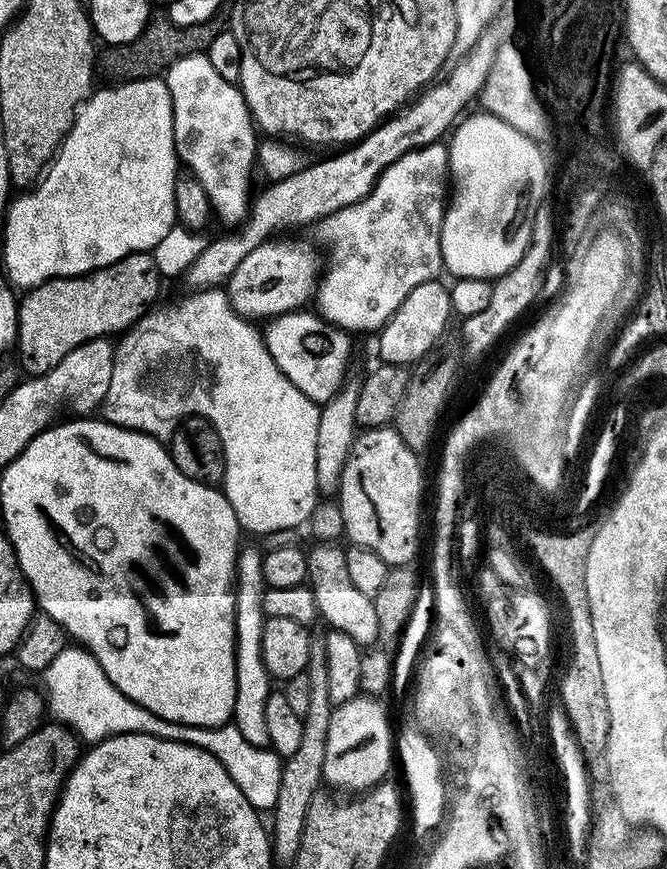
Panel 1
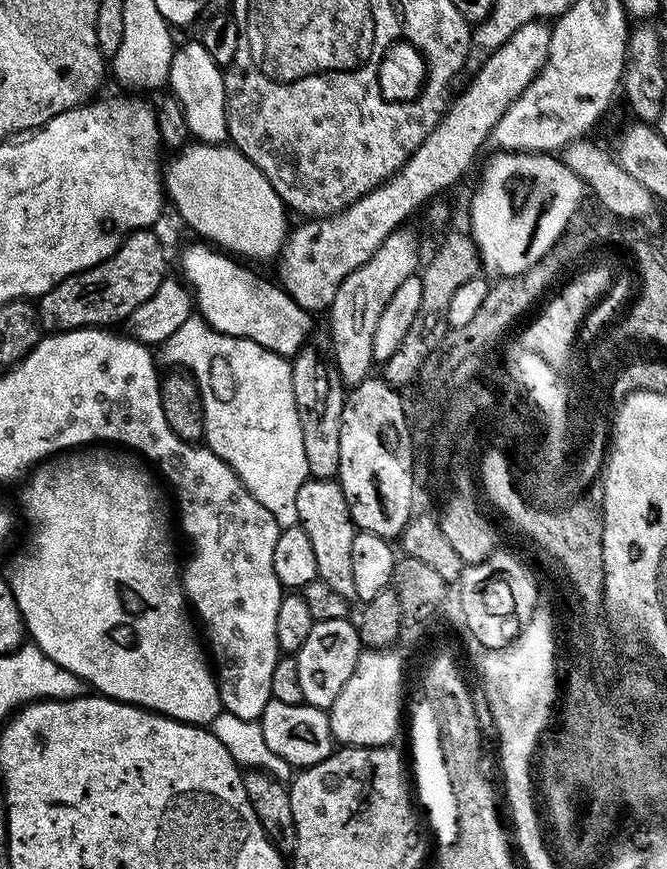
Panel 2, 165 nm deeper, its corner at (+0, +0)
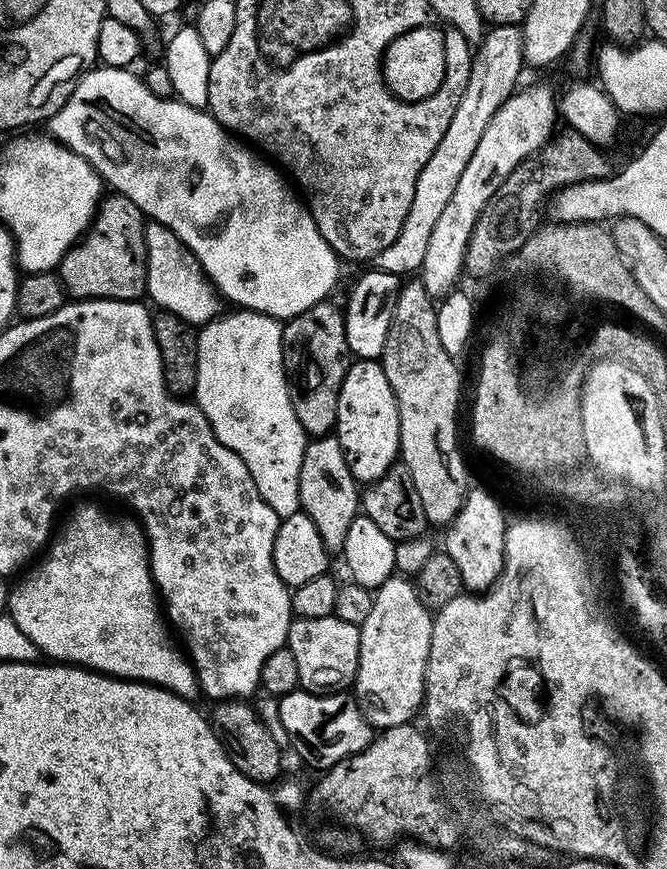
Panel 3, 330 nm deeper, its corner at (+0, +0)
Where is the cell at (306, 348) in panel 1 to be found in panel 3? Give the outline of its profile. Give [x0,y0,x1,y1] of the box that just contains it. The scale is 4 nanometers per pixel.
[144,223,222,326]

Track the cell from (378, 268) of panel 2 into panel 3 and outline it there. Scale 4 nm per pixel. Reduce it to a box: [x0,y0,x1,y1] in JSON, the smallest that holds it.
[374,24,525,278]

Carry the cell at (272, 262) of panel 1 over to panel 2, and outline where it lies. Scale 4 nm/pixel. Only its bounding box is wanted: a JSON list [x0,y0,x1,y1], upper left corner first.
[275,20,551,314]

